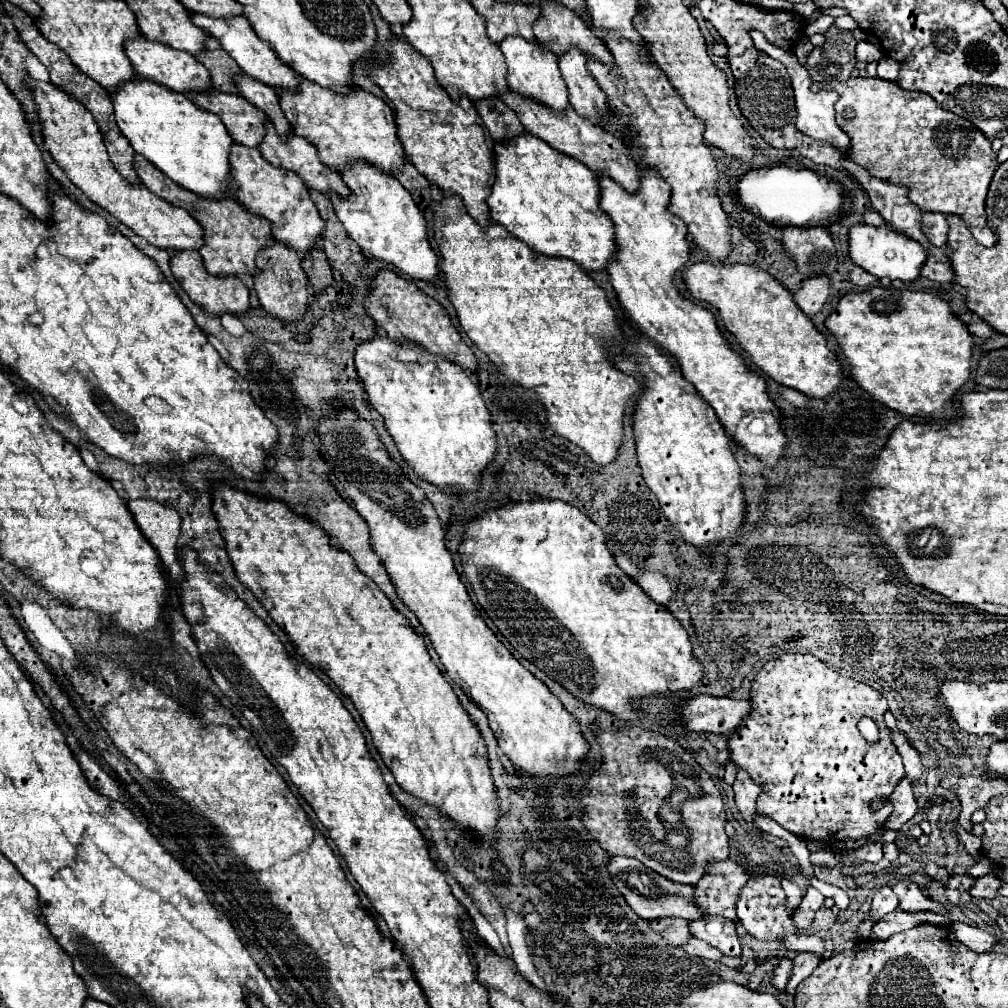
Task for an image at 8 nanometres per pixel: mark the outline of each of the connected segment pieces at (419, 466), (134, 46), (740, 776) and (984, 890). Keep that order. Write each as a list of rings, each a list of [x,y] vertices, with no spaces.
[[[382,334],[360,342],[356,346],[354,360],[370,406],[384,418],[390,436],[412,470],[440,490],[444,486],[450,492],[474,492],[478,488],[482,470],[496,452],[496,434],[492,430],[490,412],[480,396],[474,376],[462,370],[458,364],[438,354],[430,354],[412,340],[392,340],[390,336]]]
[[[140,36],[136,40],[126,40],[124,50],[126,50],[128,60],[132,62],[132,68],[142,78],[154,80],[154,82],[158,82],[162,86],[168,86],[170,90],[176,90],[176,92],[188,92],[188,90],[204,92],[204,90],[212,88],[208,70],[192,54],[188,54],[188,52],[180,52],[180,50],[168,46],[168,44],[150,42],[144,36]]]
[[[736,766],[736,780],[734,780],[734,794],[736,794],[736,804],[740,808],[740,812],[744,814],[746,822],[752,822],[754,818],[754,810],[756,810],[756,798],[760,794],[760,786],[756,786],[752,782],[752,778]]]
[[[986,874],[986,876],[976,878],[976,882],[968,890],[968,894],[972,898],[994,898],[994,896],[998,896],[998,888],[1000,886],[1002,886],[1000,878],[996,878],[994,874]]]

